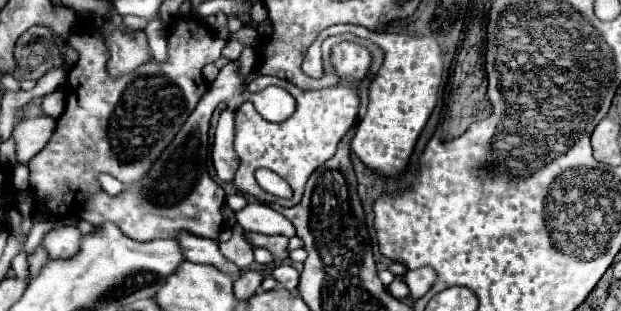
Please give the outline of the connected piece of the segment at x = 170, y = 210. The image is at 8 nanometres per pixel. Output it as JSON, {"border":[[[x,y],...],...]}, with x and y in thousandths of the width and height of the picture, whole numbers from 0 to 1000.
{"border":[[[369,203],[353,228],[353,248],[346,260],[337,267],[340,280],[333,286],[333,299],[324,312],[324,325],[317,331],[314,357],[301,376],[301,389],[295,395],[295,408],[288,415],[288,428],[282,434],[282,447],[272,460],[272,473],[266,473],[266,486],[256,498],[256,511],[243,531],[240,556],[233,576],[224,576],[221,588],[211,588],[201,614],[195,614],[192,627],[176,627],[169,614],[150,621],[143,627],[137,666],[134,666],[134,704],[143,711],[147,723],[159,730],[169,711],[182,711],[188,717],[188,730],[208,756],[211,768],[224,768],[224,775],[240,775],[240,768],[275,768],[282,749],[288,743],[301,743],[320,762],[333,762],[333,768],[349,768],[356,749],[356,659],[362,640],[362,614],[356,595],[349,595],[340,569],[337,569],[337,543],[333,543],[333,492],[337,492],[337,389],[340,370],[349,344],[353,325],[395,325],[404,305],[395,293],[395,254],[385,248],[378,235],[378,209]]]}

